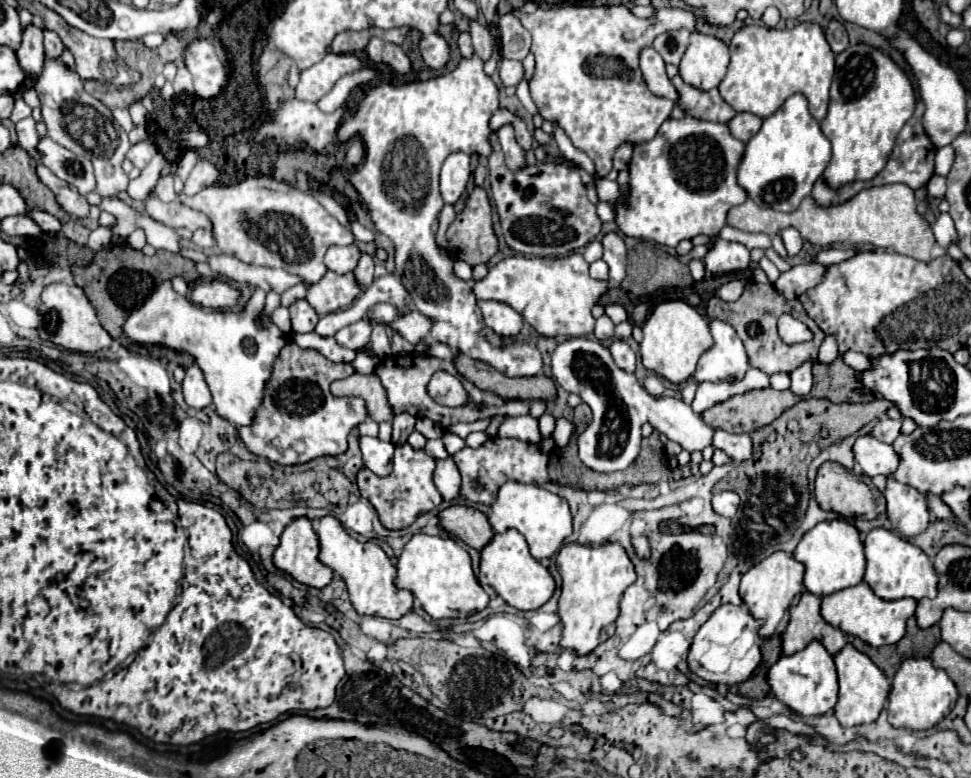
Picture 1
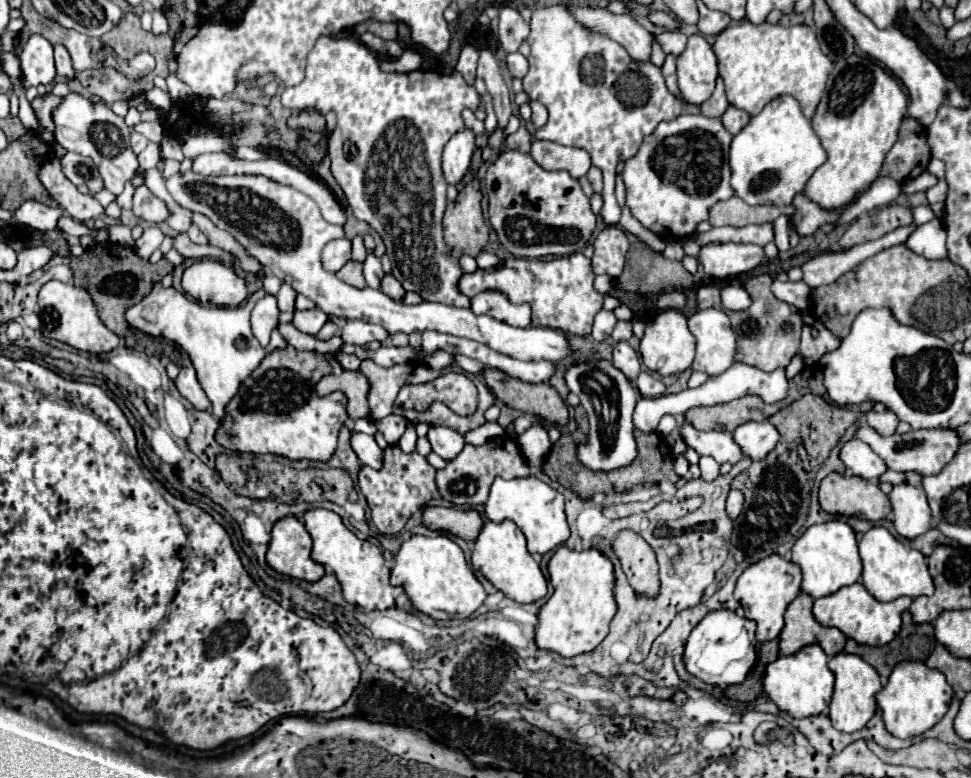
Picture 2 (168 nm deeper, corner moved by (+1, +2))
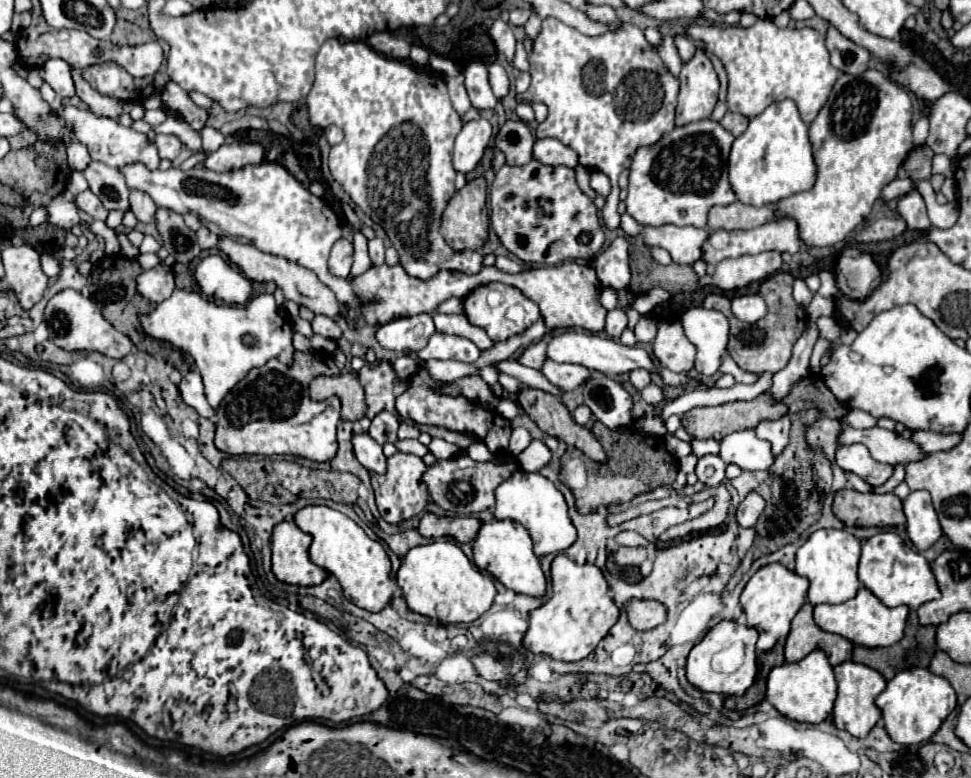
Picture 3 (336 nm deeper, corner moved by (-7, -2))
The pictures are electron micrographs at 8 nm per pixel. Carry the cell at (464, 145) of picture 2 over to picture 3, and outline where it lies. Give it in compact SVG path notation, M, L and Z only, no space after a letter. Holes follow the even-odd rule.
M471 120L463 124L463 130L457 134L453 148L453 168L457 172L471 172L479 164L487 144L491 140L491 124L487 120Z

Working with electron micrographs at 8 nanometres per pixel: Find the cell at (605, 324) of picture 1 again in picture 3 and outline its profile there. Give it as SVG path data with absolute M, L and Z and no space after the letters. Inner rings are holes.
M621 308L609 310L607 312L607 320L605 320L605 332L607 332L607 336L617 340L625 328L627 328L627 314Z

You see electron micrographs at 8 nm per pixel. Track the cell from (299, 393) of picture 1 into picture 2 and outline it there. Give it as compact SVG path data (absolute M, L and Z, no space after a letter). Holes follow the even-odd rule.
M287 346L283 350L273 350L267 354L261 364L247 376L247 380L241 382L239 392L235 398L225 406L225 418L221 420L221 426L215 432L215 440L231 450L231 452L251 452L251 454L277 454L285 456L289 460L321 460L327 462L337 444L337 434L343 422L347 420L347 398L343 394L329 394L325 398L317 396L315 384L325 374L339 374L343 368L339 366L337 358L333 354L319 354L319 352L299 352L293 346Z

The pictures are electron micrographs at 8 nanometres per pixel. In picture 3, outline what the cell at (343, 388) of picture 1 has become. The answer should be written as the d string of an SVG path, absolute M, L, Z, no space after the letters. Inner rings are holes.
M353 372L339 376L319 376L311 382L309 394L311 400L327 400L329 396L337 396L343 404L341 418L345 420L361 420L367 414L363 386Z

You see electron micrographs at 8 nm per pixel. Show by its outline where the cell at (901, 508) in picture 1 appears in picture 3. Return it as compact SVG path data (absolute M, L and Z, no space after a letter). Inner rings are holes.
M927 490L911 492L903 500L903 512L907 516L907 536L917 550L927 550L941 538L943 532Z

